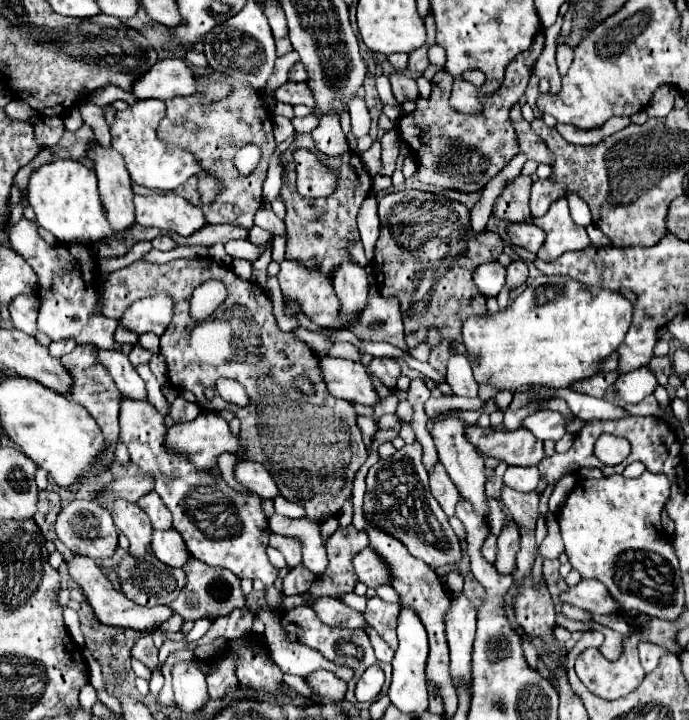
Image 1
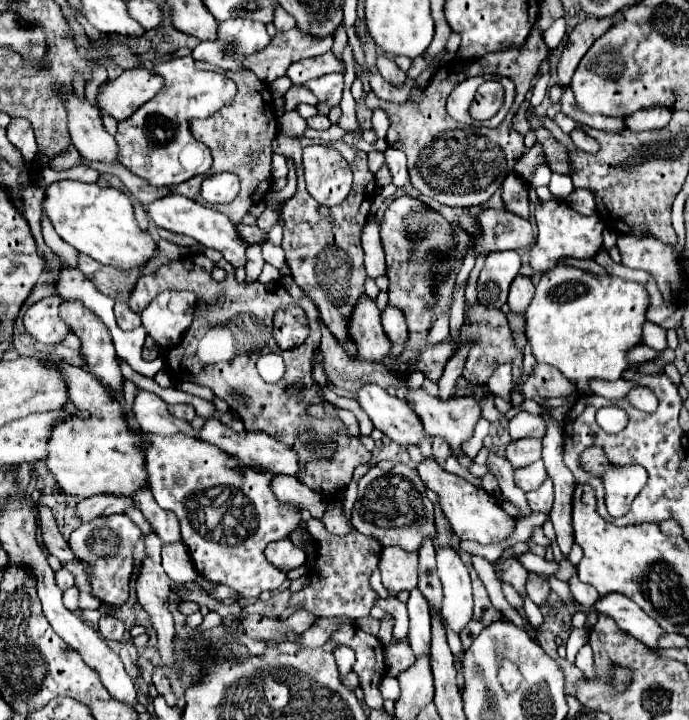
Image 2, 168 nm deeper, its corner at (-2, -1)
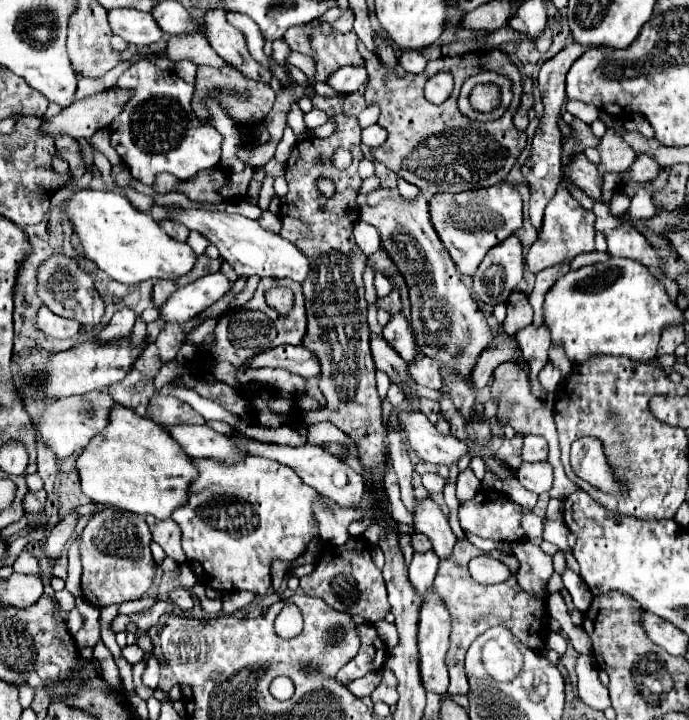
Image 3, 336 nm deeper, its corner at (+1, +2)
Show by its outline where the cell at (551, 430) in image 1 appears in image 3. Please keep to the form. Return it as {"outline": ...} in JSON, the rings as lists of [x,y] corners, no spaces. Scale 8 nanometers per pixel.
{"outline":[[[521,434],[511,438],[511,440],[503,440],[501,448],[495,452],[495,460],[499,460],[503,466],[511,468],[511,472],[517,472],[519,466],[523,464],[523,460],[517,458],[521,448],[523,448],[523,436]]]}

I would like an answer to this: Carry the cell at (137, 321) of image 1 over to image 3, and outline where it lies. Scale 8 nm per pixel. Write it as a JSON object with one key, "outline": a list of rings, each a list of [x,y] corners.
{"outline":[[[207,274],[183,288],[179,288],[163,306],[161,306],[161,318],[163,322],[173,324],[185,324],[193,316],[197,316],[207,306],[221,300],[227,292],[231,292],[233,282],[221,274]]]}

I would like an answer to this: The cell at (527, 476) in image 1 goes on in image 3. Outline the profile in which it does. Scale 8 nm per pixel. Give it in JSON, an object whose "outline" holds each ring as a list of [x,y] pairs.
{"outline":[[[525,462],[519,470],[517,470],[517,478],[519,482],[535,492],[535,494],[543,494],[549,492],[553,486],[553,468],[549,462]]]}

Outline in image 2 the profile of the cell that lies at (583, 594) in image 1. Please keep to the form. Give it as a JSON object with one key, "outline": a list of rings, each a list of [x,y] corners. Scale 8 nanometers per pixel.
{"outline":[[[610,593],[604,597],[598,597],[594,603],[594,609],[602,615],[608,615],[616,621],[616,625],[634,635],[638,641],[642,641],[648,647],[658,647],[656,639],[664,635],[664,631],[658,627],[654,619],[650,619],[632,599],[620,593]]]}

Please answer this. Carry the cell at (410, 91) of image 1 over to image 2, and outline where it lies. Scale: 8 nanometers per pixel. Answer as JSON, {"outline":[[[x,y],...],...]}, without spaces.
{"outline":[[[380,57],[380,59],[376,61],[376,65],[378,65],[378,69],[380,69],[380,75],[382,75],[388,83],[398,85],[398,87],[406,83],[406,73],[404,73],[392,59]]]}

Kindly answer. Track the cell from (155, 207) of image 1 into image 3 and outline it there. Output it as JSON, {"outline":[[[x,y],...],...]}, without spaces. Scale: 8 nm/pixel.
{"outline":[[[171,208],[173,222],[187,226],[189,230],[199,230],[211,244],[215,244],[221,252],[221,258],[231,264],[231,268],[239,276],[269,276],[269,278],[293,278],[295,282],[303,282],[309,274],[307,256],[289,240],[281,238],[265,230],[259,222],[249,220],[239,214],[225,212],[209,212],[209,210],[189,210],[189,208]]]}

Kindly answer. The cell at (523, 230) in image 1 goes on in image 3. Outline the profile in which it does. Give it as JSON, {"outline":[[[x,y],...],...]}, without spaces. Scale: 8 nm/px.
{"outline":[[[507,180],[495,184],[495,188],[479,188],[475,192],[457,192],[457,194],[441,192],[429,198],[429,216],[439,240],[443,240],[443,246],[451,254],[459,272],[471,278],[477,272],[487,250],[521,228],[523,224],[521,210],[523,210],[521,194]]]}

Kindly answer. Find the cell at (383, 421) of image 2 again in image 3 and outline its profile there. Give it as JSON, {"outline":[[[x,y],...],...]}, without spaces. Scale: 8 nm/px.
{"outline":[[[403,412],[401,430],[419,458],[435,466],[453,466],[461,456],[469,454],[465,440],[459,440],[455,434],[439,434],[435,426],[421,412]]]}

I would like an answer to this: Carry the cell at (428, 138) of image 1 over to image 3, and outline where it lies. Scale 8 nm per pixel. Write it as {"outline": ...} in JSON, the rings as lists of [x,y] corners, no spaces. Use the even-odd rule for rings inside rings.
{"outline":[[[361,40],[357,42],[357,48],[359,54],[363,54],[365,68],[369,72],[365,100],[367,104],[379,104],[381,116],[377,124],[383,126],[389,134],[385,144],[371,150],[377,162],[385,164],[389,170],[393,170],[397,176],[405,178],[409,184],[417,186],[425,194],[489,188],[507,178],[511,166],[517,162],[519,154],[527,146],[527,134],[513,126],[513,116],[519,108],[519,100],[523,94],[521,72],[505,58],[501,50],[473,52],[455,58],[443,56],[435,62],[429,62],[425,72],[409,74],[399,64],[395,68],[385,68],[381,60],[375,54],[371,54]],[[439,70],[447,70],[453,74],[455,90],[449,100],[435,106],[425,100],[423,86]],[[475,70],[499,70],[499,74],[511,80],[513,102],[499,120],[477,122],[459,112],[457,98],[461,86],[469,76],[475,76]]]}

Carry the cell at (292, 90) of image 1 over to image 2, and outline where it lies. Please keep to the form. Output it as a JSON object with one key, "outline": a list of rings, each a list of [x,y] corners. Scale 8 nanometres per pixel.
{"outline":[[[330,73],[312,81],[302,83],[300,87],[306,87],[308,91],[312,91],[318,99],[316,109],[320,115],[328,115],[332,107],[336,107],[340,103],[342,97],[342,87],[344,87],[344,79],[340,73]]]}

